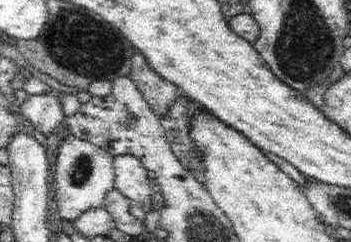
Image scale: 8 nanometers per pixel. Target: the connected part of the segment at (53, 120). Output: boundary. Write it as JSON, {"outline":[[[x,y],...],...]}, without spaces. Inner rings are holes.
{"outline":[[[55,90],[43,95],[29,95],[20,105],[19,112],[36,127],[37,131],[47,136],[63,121],[65,115],[61,102],[63,96]]]}

